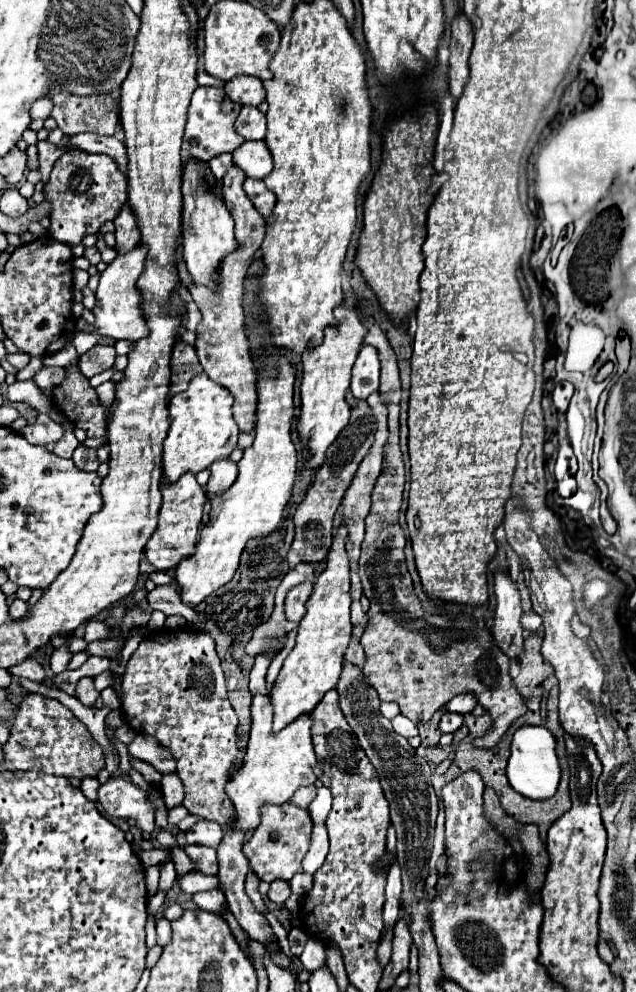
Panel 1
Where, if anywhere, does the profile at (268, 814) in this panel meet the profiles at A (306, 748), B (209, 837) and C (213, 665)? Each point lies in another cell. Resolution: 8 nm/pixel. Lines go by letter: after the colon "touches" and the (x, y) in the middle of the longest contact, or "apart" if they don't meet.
A: touches (263, 806)
B: apart
C: touches (245, 855)

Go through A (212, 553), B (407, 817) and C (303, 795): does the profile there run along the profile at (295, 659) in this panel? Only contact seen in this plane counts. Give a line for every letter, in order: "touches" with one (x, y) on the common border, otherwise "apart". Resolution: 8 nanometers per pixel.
A: apart
B: touches (340, 675)
C: apart

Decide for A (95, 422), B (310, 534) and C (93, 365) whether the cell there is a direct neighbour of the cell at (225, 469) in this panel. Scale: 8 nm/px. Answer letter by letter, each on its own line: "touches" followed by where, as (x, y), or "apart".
A: apart
B: apart
C: apart

